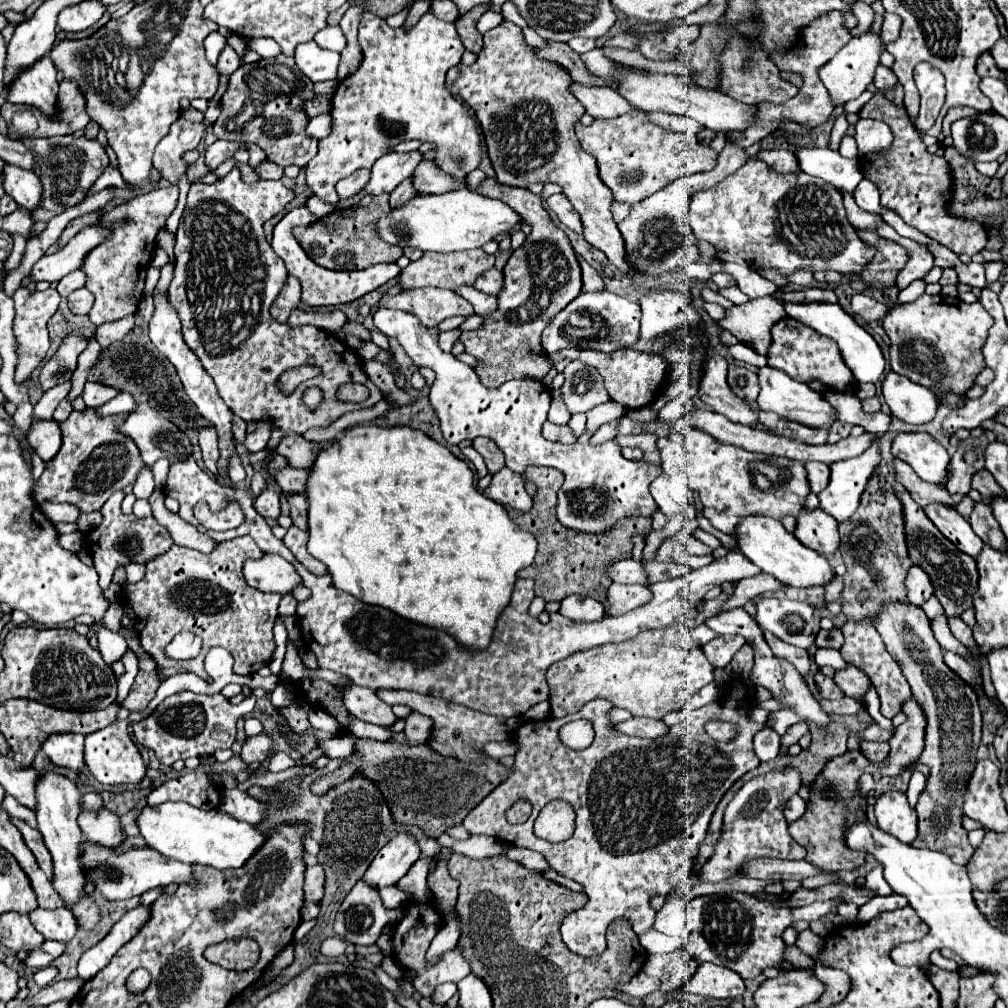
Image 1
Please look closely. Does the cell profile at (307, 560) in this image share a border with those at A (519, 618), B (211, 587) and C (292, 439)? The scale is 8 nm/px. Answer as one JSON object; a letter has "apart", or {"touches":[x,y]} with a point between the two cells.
{"A":{"touches":[300,562]},"B":"apart","C":"apart"}

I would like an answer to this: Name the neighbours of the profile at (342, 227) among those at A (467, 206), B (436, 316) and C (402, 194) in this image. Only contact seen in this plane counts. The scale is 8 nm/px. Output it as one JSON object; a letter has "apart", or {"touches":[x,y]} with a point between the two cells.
{"A":{"touches":[379,232]},"B":"apart","C":{"touches":[389,202]}}

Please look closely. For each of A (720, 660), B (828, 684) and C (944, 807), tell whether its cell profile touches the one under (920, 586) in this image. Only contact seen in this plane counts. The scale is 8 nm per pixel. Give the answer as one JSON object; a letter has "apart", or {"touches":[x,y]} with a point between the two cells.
{"A":"apart","B":"apart","C":{"touches":[913,604]}}

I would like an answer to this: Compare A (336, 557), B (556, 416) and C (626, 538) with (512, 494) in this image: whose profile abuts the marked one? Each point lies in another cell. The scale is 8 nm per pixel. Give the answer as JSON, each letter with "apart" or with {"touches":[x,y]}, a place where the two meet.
{"A":{"touches":[492,499]},"B":"apart","C":{"touches":[527,510]}}

